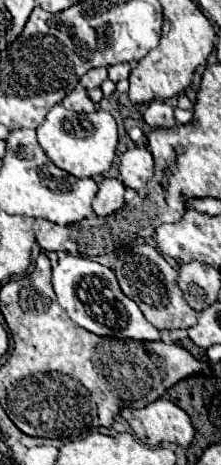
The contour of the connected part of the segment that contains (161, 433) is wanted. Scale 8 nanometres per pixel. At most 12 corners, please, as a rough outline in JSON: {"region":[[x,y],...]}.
{"region":[[163,396],[141,410],[123,408],[149,446],[187,448],[195,436],[187,412]]}

